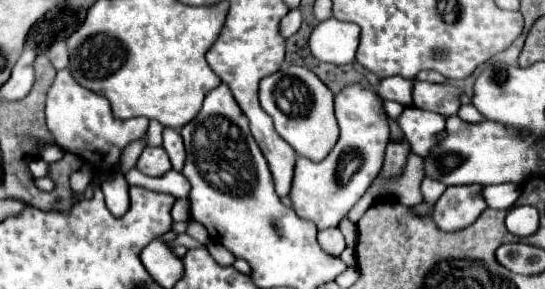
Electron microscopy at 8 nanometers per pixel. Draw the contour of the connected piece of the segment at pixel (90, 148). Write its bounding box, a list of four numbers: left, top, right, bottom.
[46,69,148,173]

